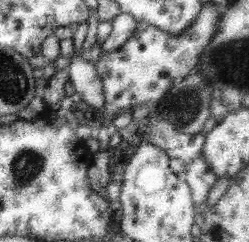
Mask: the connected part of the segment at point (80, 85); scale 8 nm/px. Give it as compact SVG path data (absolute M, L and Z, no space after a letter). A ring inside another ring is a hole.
M75 45L75 48L76 51L71 57L71 64L67 67L68 79L75 87L75 93L81 94L83 101L87 102L95 110L103 110L105 97L95 67L93 63L85 61L81 56L81 46Z

